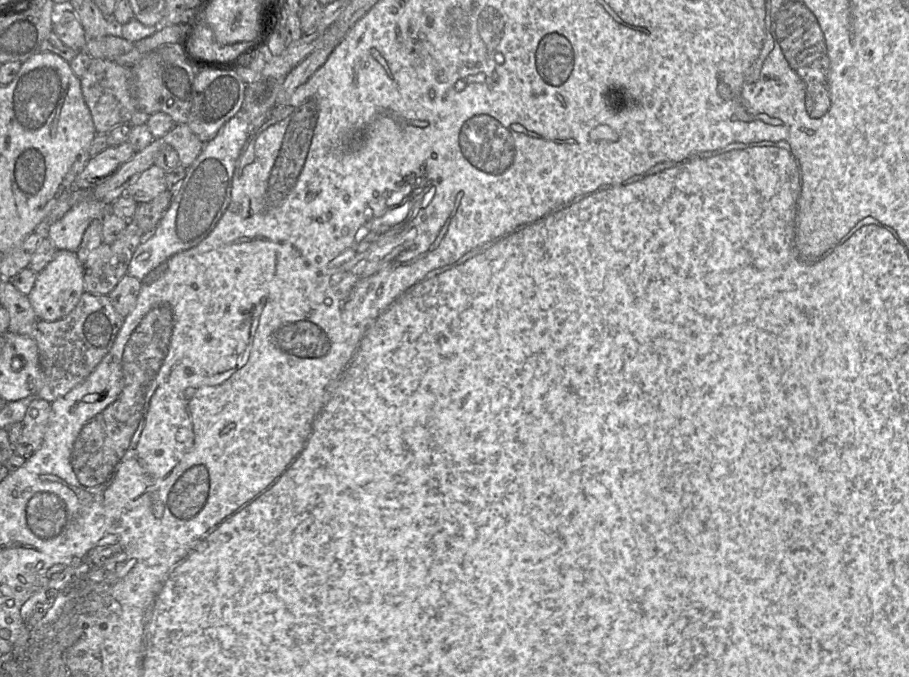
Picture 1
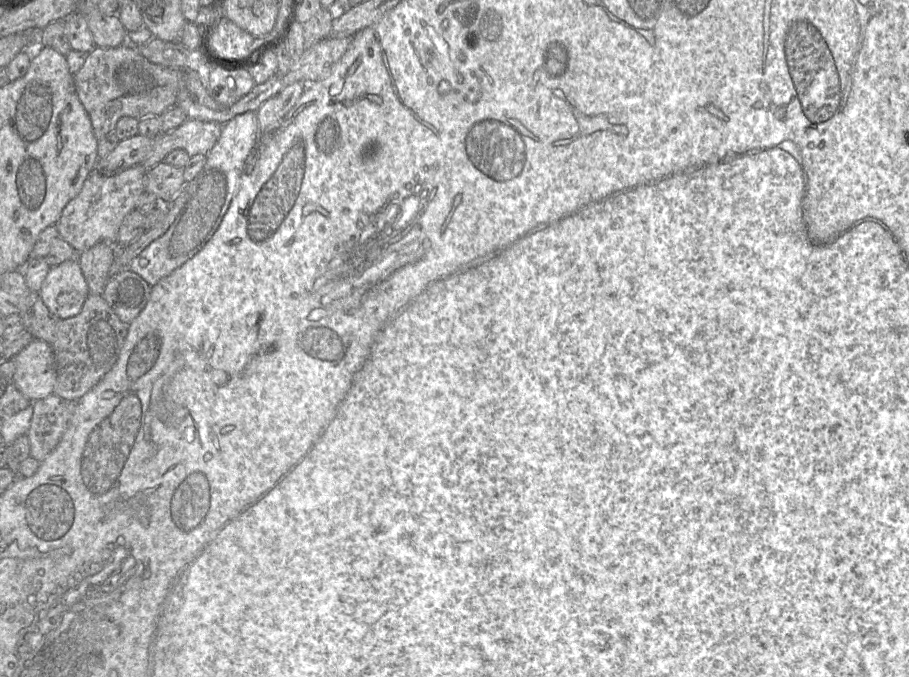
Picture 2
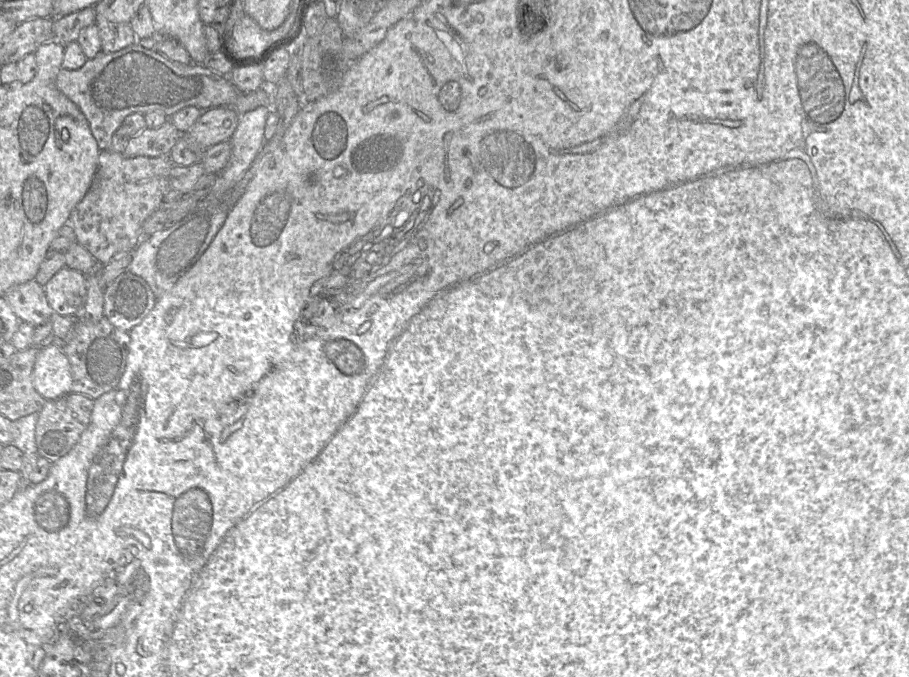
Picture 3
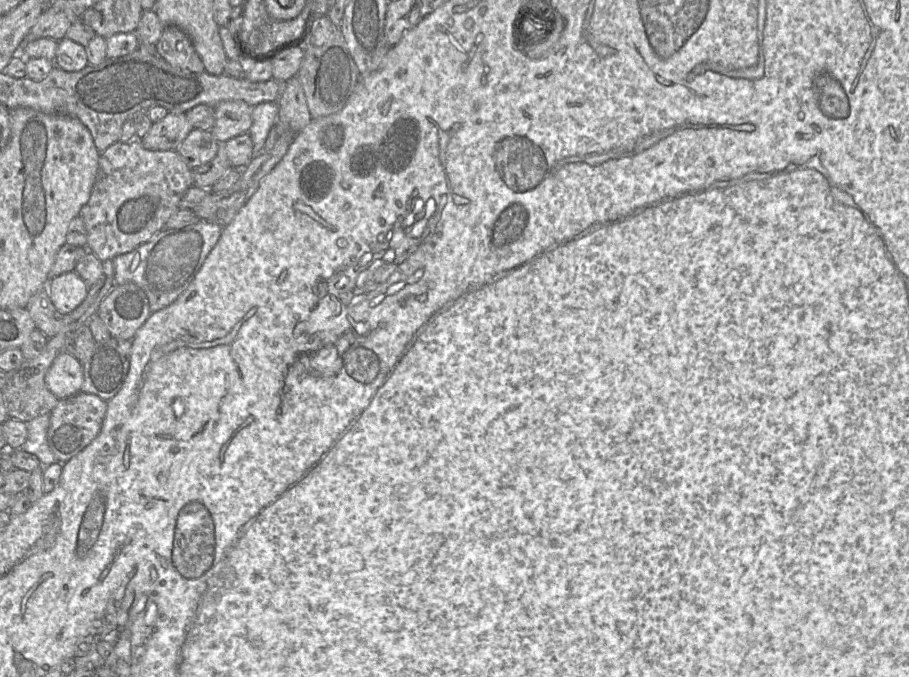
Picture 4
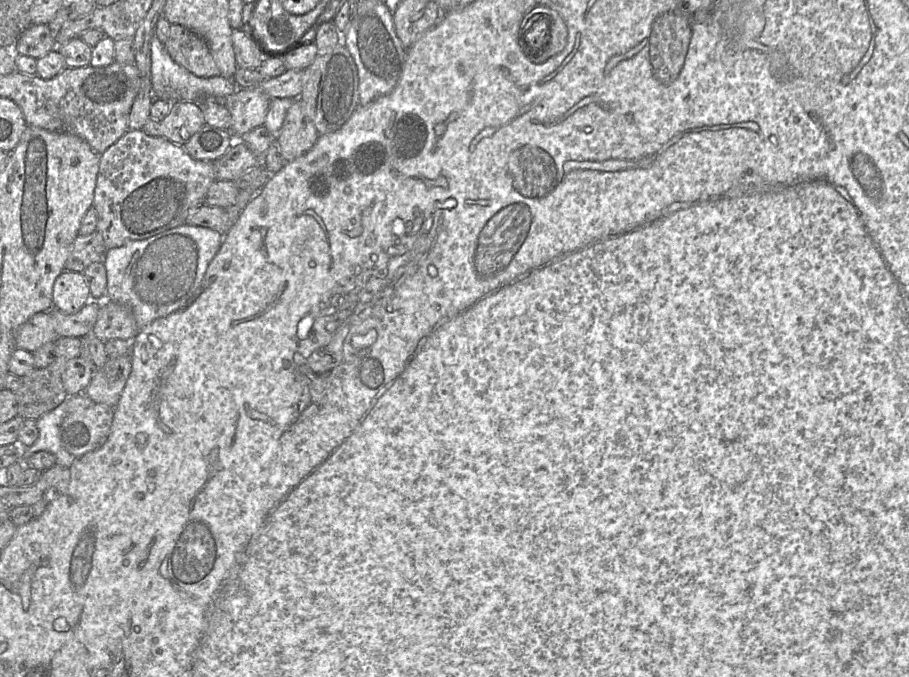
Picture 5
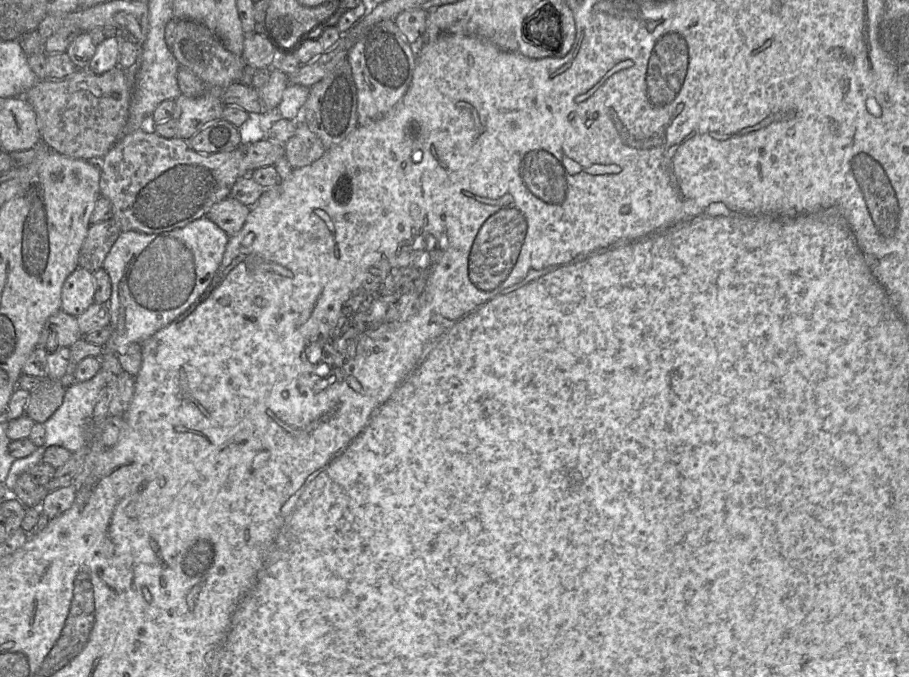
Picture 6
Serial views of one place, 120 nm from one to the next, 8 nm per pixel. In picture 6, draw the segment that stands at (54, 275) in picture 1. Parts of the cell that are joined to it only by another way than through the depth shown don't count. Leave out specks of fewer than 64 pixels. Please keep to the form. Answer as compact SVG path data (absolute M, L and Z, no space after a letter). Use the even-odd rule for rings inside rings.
M77 267L62 286L61 310L75 317L81 315L94 303L94 293L93 273Z

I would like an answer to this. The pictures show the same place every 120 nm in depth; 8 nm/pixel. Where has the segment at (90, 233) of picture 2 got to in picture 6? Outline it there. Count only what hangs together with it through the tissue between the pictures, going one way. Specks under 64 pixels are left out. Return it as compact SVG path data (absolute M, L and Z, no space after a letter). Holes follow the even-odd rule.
M146 126L123 134L100 160L95 161L100 169L100 195L110 201L112 218L121 232L160 234L181 228L205 217L214 204L229 197L235 182L245 176L240 170L244 148L240 145L229 152L202 154L194 151L186 140L166 139Z

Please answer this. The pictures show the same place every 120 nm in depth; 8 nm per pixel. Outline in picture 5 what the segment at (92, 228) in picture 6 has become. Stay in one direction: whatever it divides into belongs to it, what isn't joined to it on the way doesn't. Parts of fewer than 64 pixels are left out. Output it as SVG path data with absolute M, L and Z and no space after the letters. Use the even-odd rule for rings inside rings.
M94 231L77 236L65 263L65 271L83 271L92 263L103 262L107 252L102 235Z

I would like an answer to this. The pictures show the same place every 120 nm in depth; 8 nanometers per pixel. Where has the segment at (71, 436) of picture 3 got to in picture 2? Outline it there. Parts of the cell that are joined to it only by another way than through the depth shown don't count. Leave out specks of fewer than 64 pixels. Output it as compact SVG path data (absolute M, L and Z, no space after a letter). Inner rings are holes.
M55 394L33 402L27 433L32 458L41 462L55 449L69 426L77 402Z

